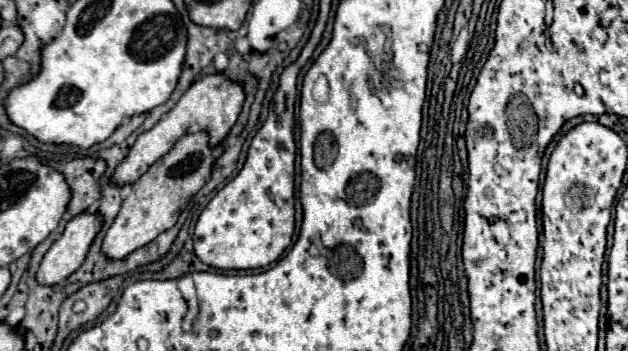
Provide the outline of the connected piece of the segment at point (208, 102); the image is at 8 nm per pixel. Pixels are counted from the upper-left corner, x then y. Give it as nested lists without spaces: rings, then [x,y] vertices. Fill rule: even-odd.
[[[213,73],[213,75],[201,77],[183,93],[183,97],[175,103],[175,107],[167,113],[165,119],[161,119],[153,129],[149,129],[137,137],[135,145],[129,149],[125,159],[119,163],[115,173],[109,177],[109,183],[111,185],[135,183],[155,161],[159,161],[163,155],[167,155],[173,149],[173,145],[187,133],[203,131],[209,135],[209,147],[219,145],[225,139],[225,135],[229,133],[229,129],[235,125],[237,115],[241,113],[243,101],[245,101],[243,87],[233,83],[225,75]]]

